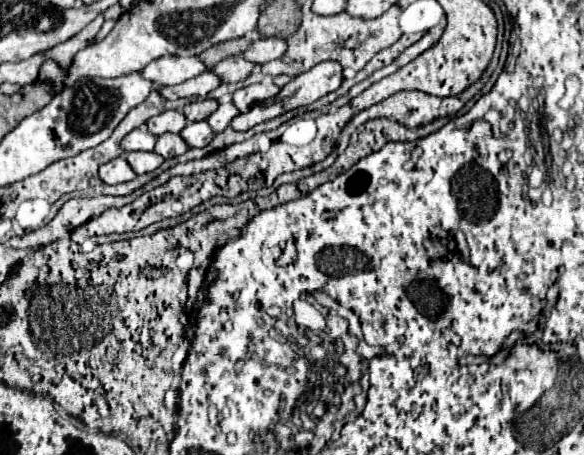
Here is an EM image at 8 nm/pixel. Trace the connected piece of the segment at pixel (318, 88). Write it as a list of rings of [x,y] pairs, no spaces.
[[[333,60],[321,62],[319,66],[313,66],[309,72],[303,72],[303,74],[299,74],[297,78],[293,78],[289,84],[285,84],[285,86],[281,88],[281,92],[279,92],[273,100],[263,102],[263,104],[257,104],[257,106],[253,106],[249,112],[235,116],[235,118],[231,120],[231,126],[233,126],[233,130],[237,130],[237,132],[245,132],[245,130],[249,130],[249,128],[253,128],[253,126],[257,126],[257,124],[261,124],[261,122],[267,122],[267,120],[271,120],[271,118],[275,118],[275,116],[281,116],[281,114],[285,114],[285,112],[289,112],[289,110],[295,110],[295,108],[299,108],[299,106],[313,104],[315,100],[323,98],[325,94],[337,90],[337,88],[341,86],[341,82],[343,82],[343,68],[341,68],[341,64],[339,64],[339,62],[333,62]]]

